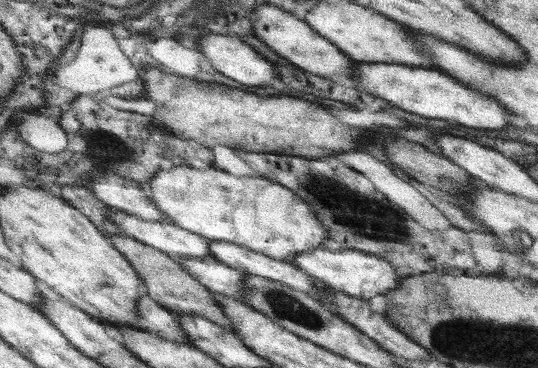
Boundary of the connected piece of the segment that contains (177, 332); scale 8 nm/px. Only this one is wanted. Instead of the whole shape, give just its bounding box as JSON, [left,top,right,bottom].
[131,296,190,344]

